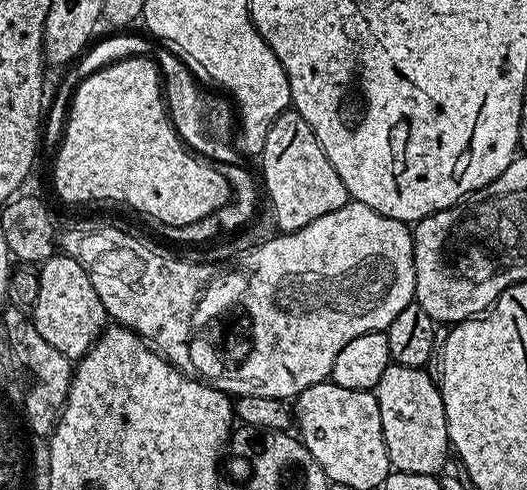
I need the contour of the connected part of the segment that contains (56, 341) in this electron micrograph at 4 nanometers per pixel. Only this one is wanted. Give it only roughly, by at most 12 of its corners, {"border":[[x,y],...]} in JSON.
{"border":[[42,262],[31,318],[70,361],[107,326],[79,262]]}

